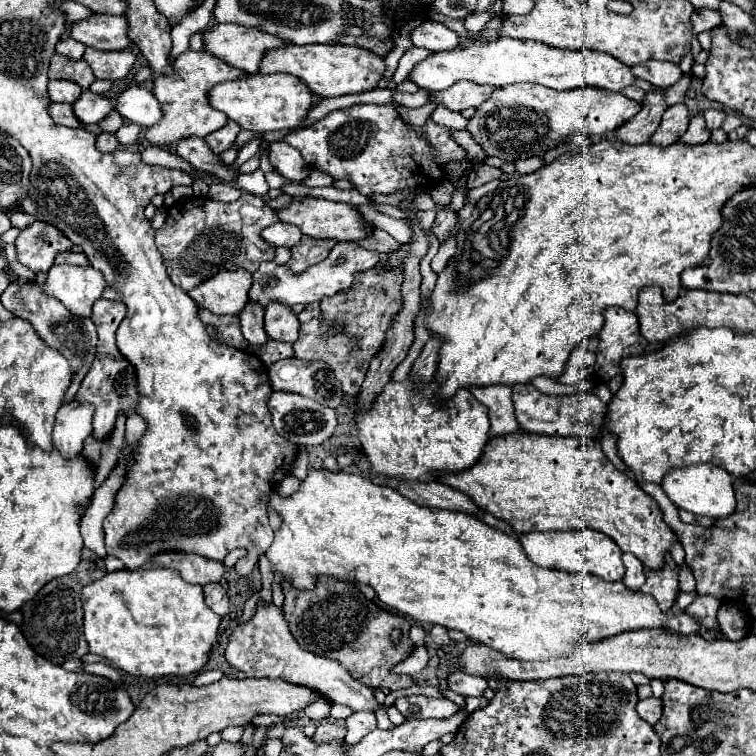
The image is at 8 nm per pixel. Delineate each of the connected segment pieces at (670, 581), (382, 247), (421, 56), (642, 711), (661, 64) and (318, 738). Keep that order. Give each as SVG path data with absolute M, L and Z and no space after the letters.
M666 557L666 569L662 569L662 573L654 573L652 569L646 569L646 583L642 585L642 593L652 595L662 611L674 609L676 607L676 599L680 595L680 587L678 587L678 573L680 567L674 563L672 557Z
M376 229L376 233L368 239L362 239L362 241L358 241L358 245L362 247L362 249L368 249L368 251L378 251L378 253L386 253L388 249L398 249L398 243L386 233L386 231L382 231L382 229Z
M420 47L408 49L408 51L400 57L397 70L393 74L391 81L399 85L405 80L409 80L409 74L414 67L416 67L420 61L424 61L426 57L430 57L430 55L432 55L432 51L426 51L426 49L420 49Z
M656 697L638 701L636 711L638 711L638 715L640 715L644 721L648 721L650 725L656 725L658 719L662 717L662 701L656 699Z
M646 61L642 65L634 65L634 75L638 79L646 79L656 87L672 87L674 83L680 81L682 71L678 65L670 65L668 61Z
M324 721L318 725L314 737L316 743L328 743L328 741L344 741L344 727L334 721Z

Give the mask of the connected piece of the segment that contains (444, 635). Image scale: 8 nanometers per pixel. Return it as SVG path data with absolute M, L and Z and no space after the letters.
M434 625L434 627L430 629L430 637L432 637L432 641L434 641L436 645L446 645L446 643L450 643L448 629L442 627L442 625Z

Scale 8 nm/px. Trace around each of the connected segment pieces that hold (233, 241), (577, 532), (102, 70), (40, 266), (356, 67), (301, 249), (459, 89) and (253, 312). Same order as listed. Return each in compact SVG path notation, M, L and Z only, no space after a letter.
M244 193L238 201L232 203L190 197L186 201L174 203L168 209L164 225L156 231L156 247L166 261L170 281L184 291L190 291L222 269L246 269L248 273L254 273L260 263L272 261L276 247L264 241L260 233L276 221L276 209L250 193Z
M570 529L570 531L546 531L546 533L532 531L522 535L520 543L530 561L534 561L540 567L562 569L569 573L589 571L607 581L622 579L626 571L622 563L622 551L618 549L618 545L610 537L594 529Z
M86 47L84 61L90 65L96 79L118 81L130 73L130 69L136 61L136 55L130 49L126 49L126 51L96 51L92 47Z
M34 221L16 239L18 261L34 273L46 273L54 265L54 257L70 247L70 239L44 221Z
M290 45L286 49L274 49L266 53L260 65L260 73L290 73L302 79L316 95L338 97L346 93L364 93L378 85L384 77L386 63L380 55L356 47L356 45Z
M302 237L300 245L292 247L292 261L288 263L288 267L294 273L306 271L308 267L324 261L334 243L336 241L322 241L322 239L306 239L306 237Z
M458 81L450 89L432 93L432 101L442 103L452 111L464 111L468 107L480 107L494 93L494 89L496 87L490 87L490 85L476 85L470 81Z
M248 305L238 317L242 325L242 335L252 347L262 347L266 345L266 341L270 341L264 331L264 309L254 309Z

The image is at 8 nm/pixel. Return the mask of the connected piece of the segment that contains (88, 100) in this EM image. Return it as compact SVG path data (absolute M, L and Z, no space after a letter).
M82 91L82 97L74 103L74 113L84 125L100 123L110 111L116 109L116 99L110 95L94 95L90 91Z

